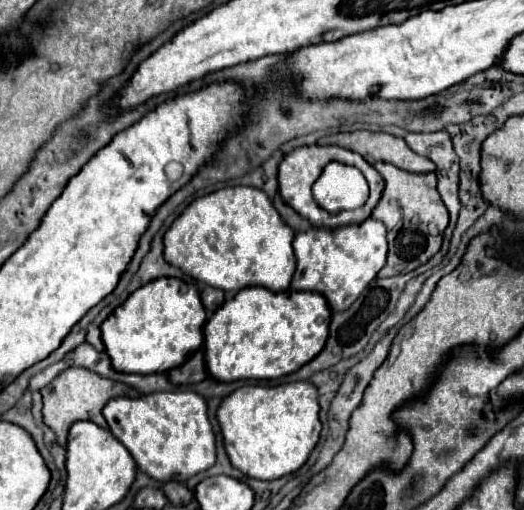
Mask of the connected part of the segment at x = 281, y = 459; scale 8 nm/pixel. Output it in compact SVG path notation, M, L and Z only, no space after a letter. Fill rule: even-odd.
M298 381L276 387L244 385L224 397L216 417L232 465L248 477L270 481L290 475L306 463L322 431L318 413L318 389L310 381Z

